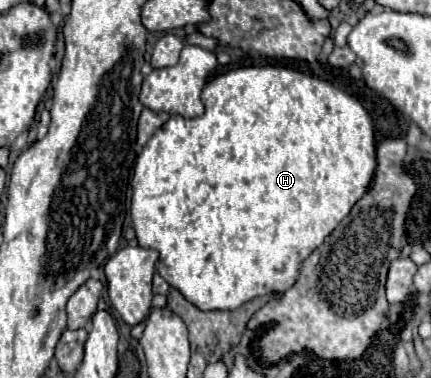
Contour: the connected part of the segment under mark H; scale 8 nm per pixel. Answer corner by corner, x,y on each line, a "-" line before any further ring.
279,65
247,66
235,68
219,74
203,88
201,100
205,112
199,118
185,120
181,116
171,116
145,144
137,158
133,174
133,200
131,200
131,220
139,240
139,246
159,250
157,272
159,276
179,290
193,306
201,310
235,310
241,304
275,290
287,290
295,284
303,260
323,244
323,240
337,228
337,224
351,212
353,204
367,192
373,172
375,172
375,132
369,114
359,104
359,100
333,84
317,76
291,70

